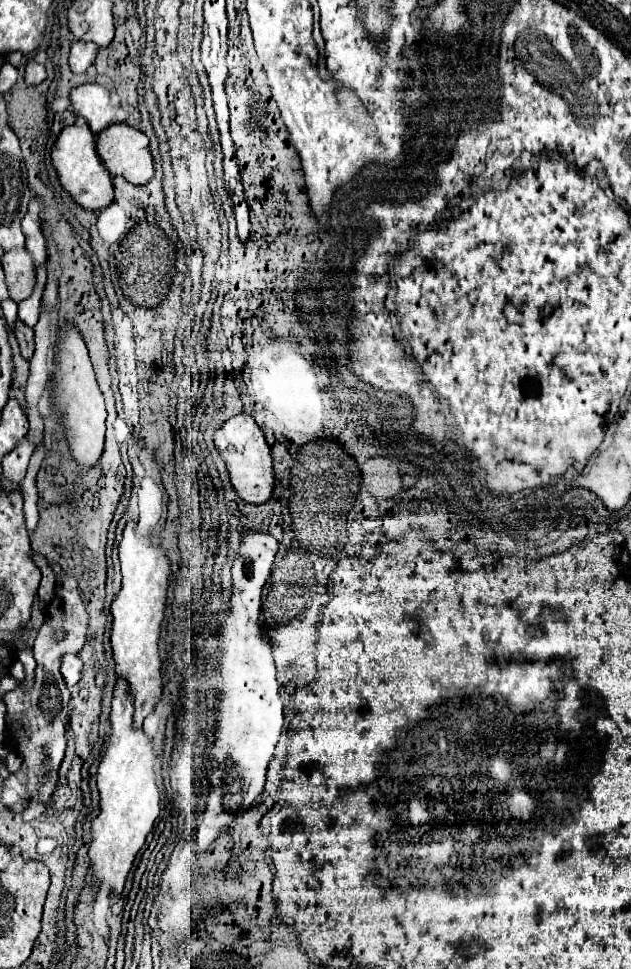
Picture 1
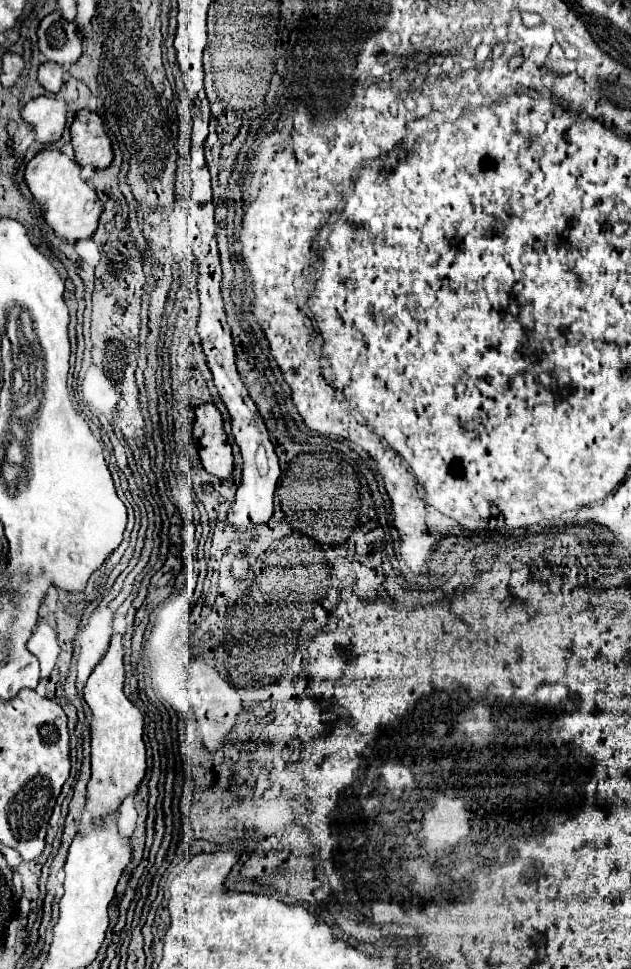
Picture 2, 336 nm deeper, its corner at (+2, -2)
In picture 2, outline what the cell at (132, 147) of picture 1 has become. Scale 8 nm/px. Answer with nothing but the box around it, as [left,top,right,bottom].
[71,110,115,170]

